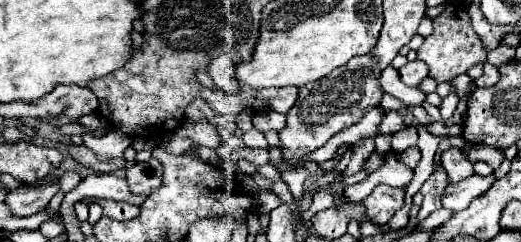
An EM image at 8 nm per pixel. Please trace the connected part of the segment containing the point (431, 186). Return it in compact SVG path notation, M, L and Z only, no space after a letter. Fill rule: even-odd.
M434 163L434 171L432 175L424 181L420 193L424 195L424 203L418 211L418 223L422 223L424 217L428 217L428 213L440 209L440 197L444 193L448 185L448 177L446 177L446 169L442 167L442 163Z

